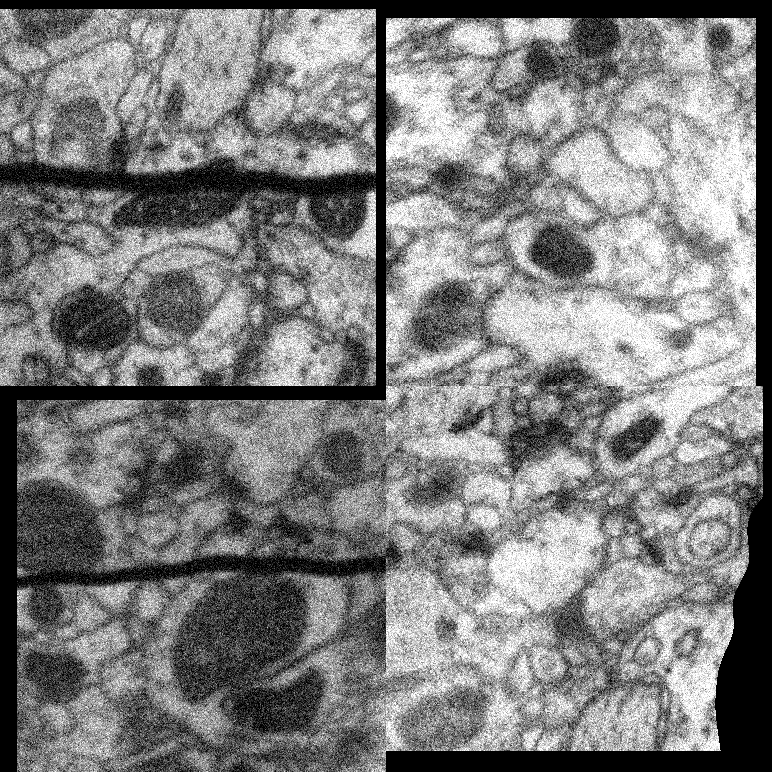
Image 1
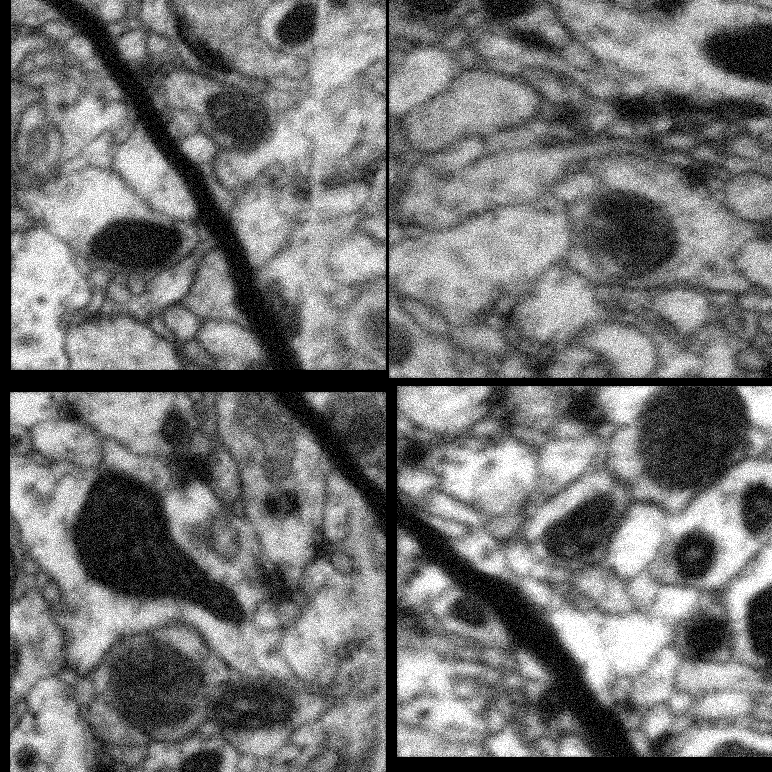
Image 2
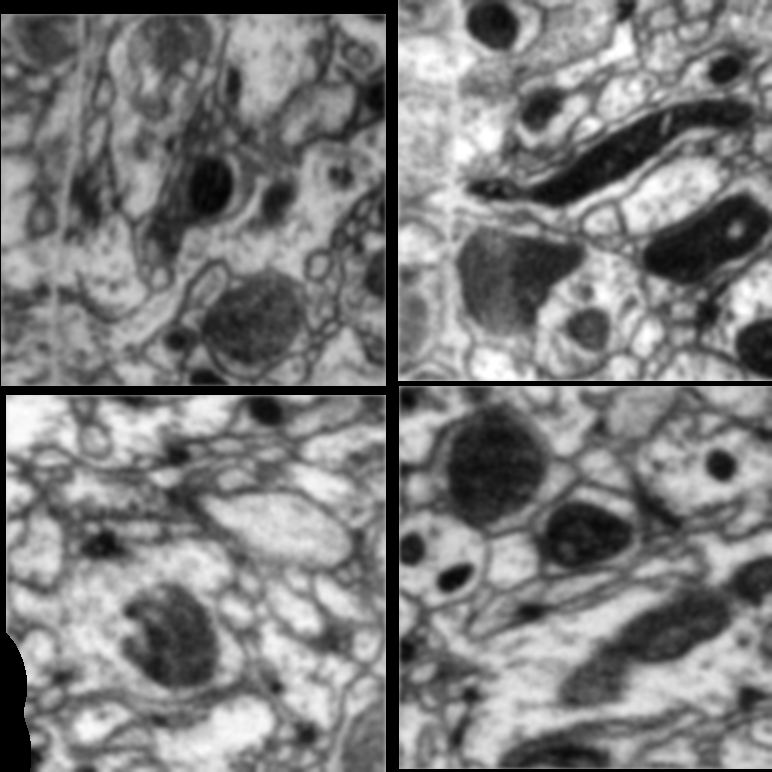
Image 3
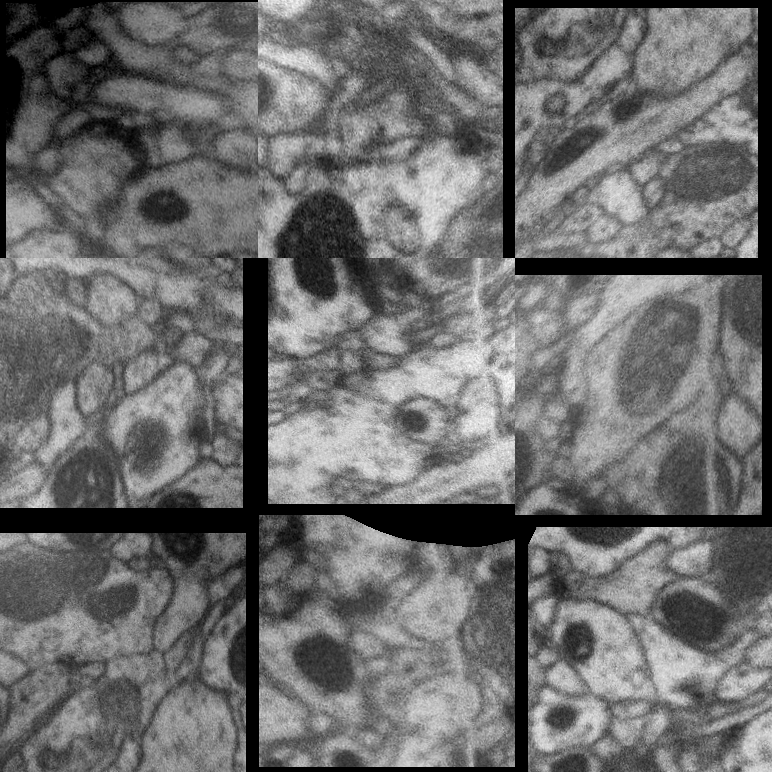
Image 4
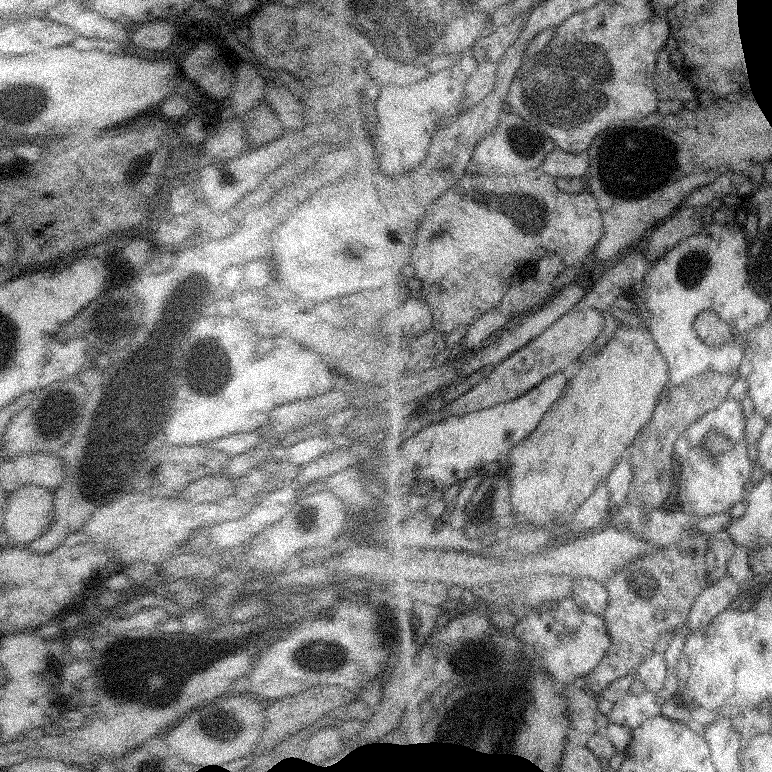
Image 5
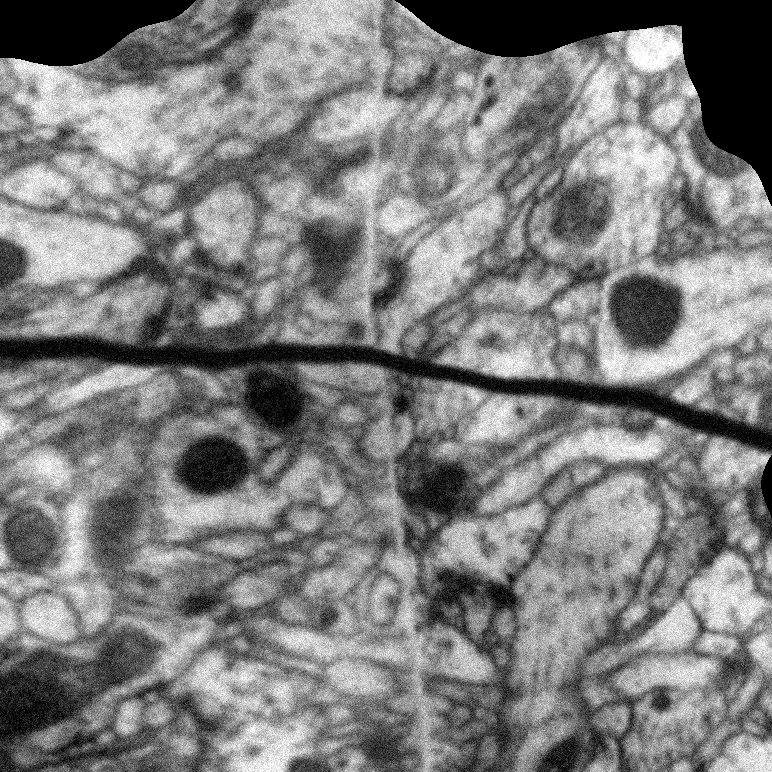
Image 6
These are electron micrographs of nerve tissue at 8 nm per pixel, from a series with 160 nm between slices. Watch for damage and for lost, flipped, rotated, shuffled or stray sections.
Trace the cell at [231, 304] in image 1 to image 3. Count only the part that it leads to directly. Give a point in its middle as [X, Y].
[289, 374]

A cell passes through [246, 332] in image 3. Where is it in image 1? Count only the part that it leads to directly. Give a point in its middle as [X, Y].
[179, 301]

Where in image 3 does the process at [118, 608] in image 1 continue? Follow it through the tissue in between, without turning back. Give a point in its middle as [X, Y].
[512, 568]

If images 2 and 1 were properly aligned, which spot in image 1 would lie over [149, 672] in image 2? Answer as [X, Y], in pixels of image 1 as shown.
[191, 279]

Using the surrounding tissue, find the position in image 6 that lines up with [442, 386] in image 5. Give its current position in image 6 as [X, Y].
[431, 495]

